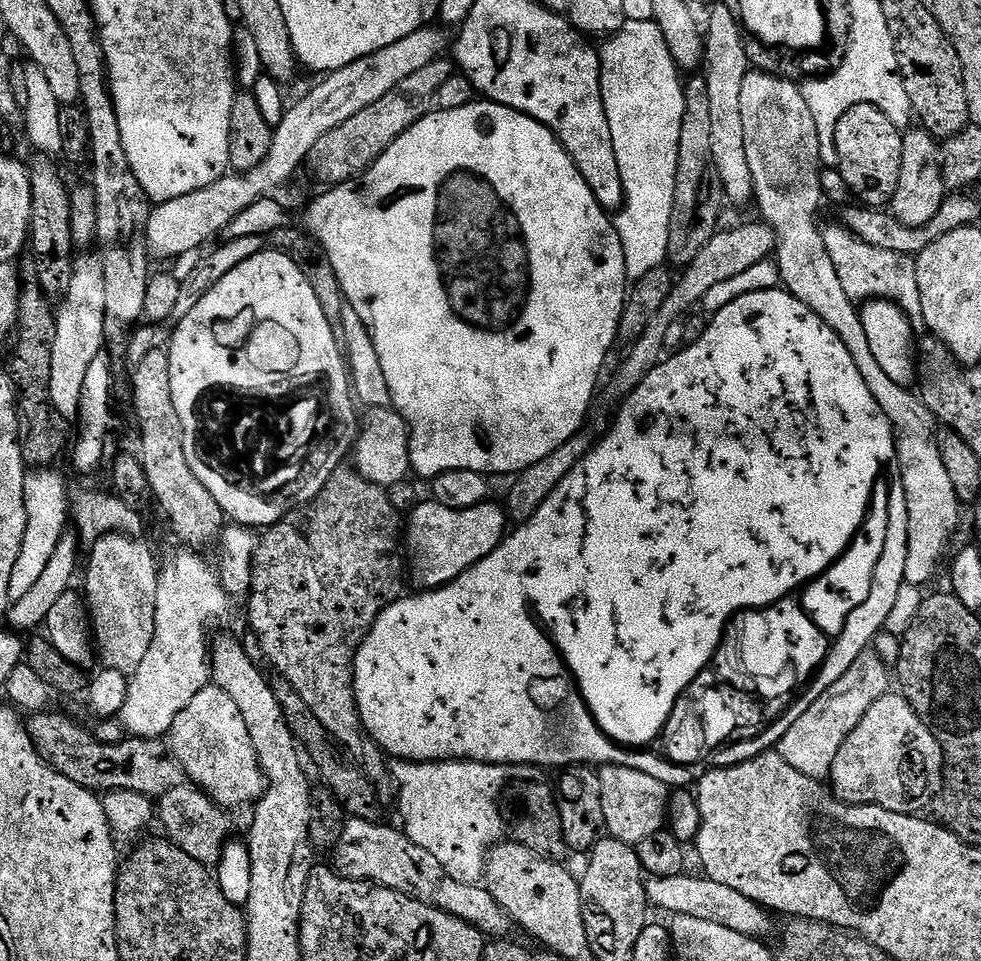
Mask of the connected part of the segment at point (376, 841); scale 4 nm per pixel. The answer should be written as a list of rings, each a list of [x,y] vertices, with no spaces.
[[[347,819],[342,838],[334,849],[335,856],[334,867],[341,876],[351,880],[370,881],[396,893],[406,894],[424,905],[434,906],[460,921],[474,925],[487,937],[504,938],[511,933],[511,920],[498,906],[487,887],[460,883],[450,878],[434,854],[415,845],[397,827],[394,829],[384,825],[384,822],[373,820]]]

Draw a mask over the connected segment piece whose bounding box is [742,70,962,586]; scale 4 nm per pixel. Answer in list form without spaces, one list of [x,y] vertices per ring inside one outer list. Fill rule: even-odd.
[[[759,70],[749,71],[746,82],[742,82],[742,131],[746,134],[746,158],[750,161],[752,188],[755,207],[760,207],[762,220],[769,224],[777,235],[774,263],[779,268],[779,283],[794,297],[801,300],[850,350],[850,358],[854,358],[854,366],[858,366],[858,374],[862,374],[862,382],[870,389],[870,394],[882,406],[882,414],[886,414],[892,423],[892,431],[896,433],[895,467],[898,469],[898,479],[902,482],[902,490],[906,490],[906,510],[910,530],[906,542],[906,584],[927,586],[936,576],[940,563],[944,560],[944,551],[960,524],[960,508],[962,502],[958,494],[954,494],[954,485],[942,462],[942,450],[938,448],[938,421],[924,401],[915,391],[898,386],[886,375],[870,351],[870,341],[866,338],[866,330],[862,326],[860,308],[857,301],[852,300],[838,279],[838,270],[834,270],[834,262],[830,262],[830,254],[826,254],[826,242],[822,224],[816,221],[820,212],[820,204],[825,203],[824,191],[820,174],[820,143],[818,142],[818,126],[814,126],[814,114],[810,114],[810,106],[806,106],[806,98],[802,98],[800,84],[795,80],[786,80],[782,76],[773,76],[770,72]]]

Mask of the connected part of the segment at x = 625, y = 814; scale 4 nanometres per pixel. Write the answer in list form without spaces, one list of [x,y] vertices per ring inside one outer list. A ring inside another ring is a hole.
[[[617,764],[603,765],[598,775],[605,831],[613,839],[635,846],[651,834],[663,831],[667,823],[669,785],[650,774]]]

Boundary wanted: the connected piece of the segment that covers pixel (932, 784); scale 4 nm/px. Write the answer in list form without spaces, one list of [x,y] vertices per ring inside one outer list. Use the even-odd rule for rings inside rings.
[[[889,694],[878,698],[878,702],[866,710],[866,718],[862,718],[862,722],[854,726],[850,738],[842,742],[842,750],[838,750],[832,763],[830,788],[846,804],[873,804],[882,806],[882,810],[914,816],[923,813],[935,800],[944,782],[945,767],[942,746],[926,722],[920,720],[920,715],[912,709],[910,702],[906,702],[904,696]]]

